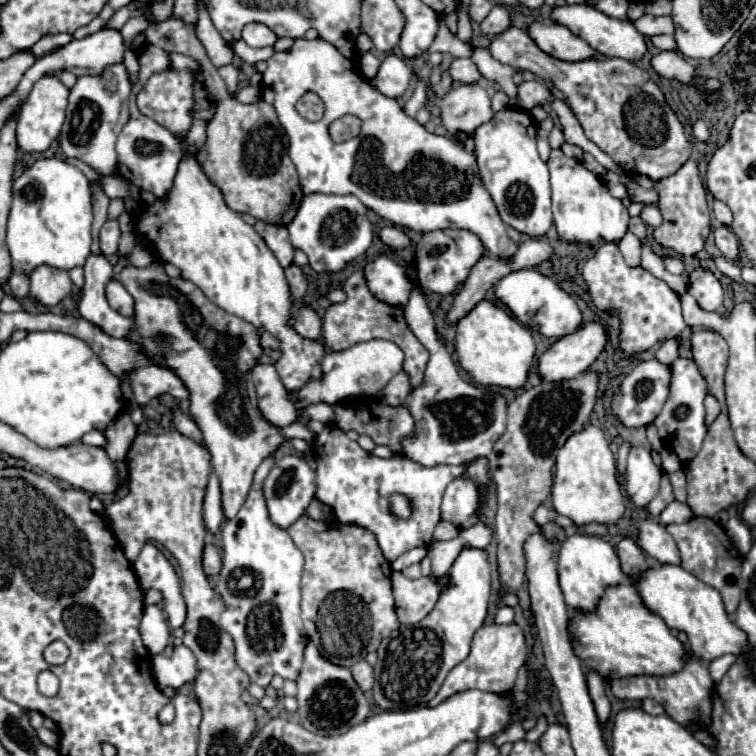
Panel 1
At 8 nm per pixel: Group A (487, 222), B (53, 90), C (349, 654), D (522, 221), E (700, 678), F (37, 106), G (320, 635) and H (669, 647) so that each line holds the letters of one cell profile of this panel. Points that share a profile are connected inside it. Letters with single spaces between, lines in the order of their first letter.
A
B F
C G
D
E
H

